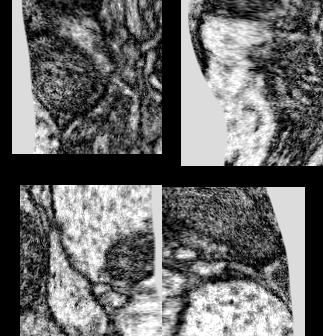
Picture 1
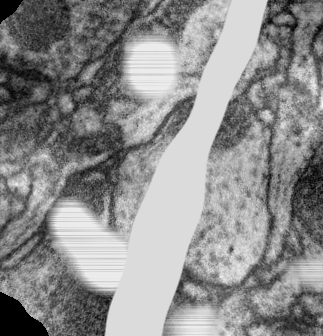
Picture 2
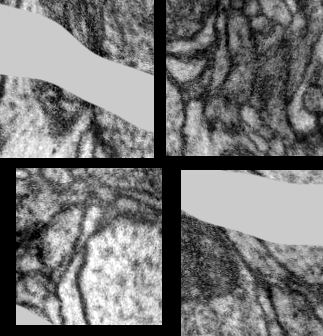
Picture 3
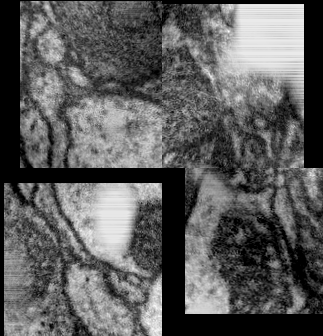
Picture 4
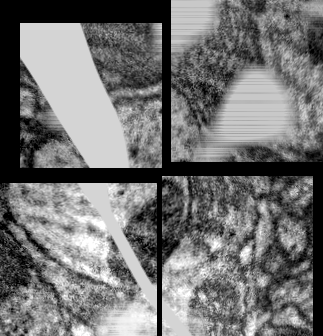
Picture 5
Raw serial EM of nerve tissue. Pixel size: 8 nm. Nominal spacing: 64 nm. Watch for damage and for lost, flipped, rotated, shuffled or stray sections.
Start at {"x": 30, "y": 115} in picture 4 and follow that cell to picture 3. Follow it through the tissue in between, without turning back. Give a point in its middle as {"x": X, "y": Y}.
{"x": 54, "y": 242}

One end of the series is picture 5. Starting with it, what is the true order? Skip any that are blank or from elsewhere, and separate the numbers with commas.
5, 4, 1, 2, 3

